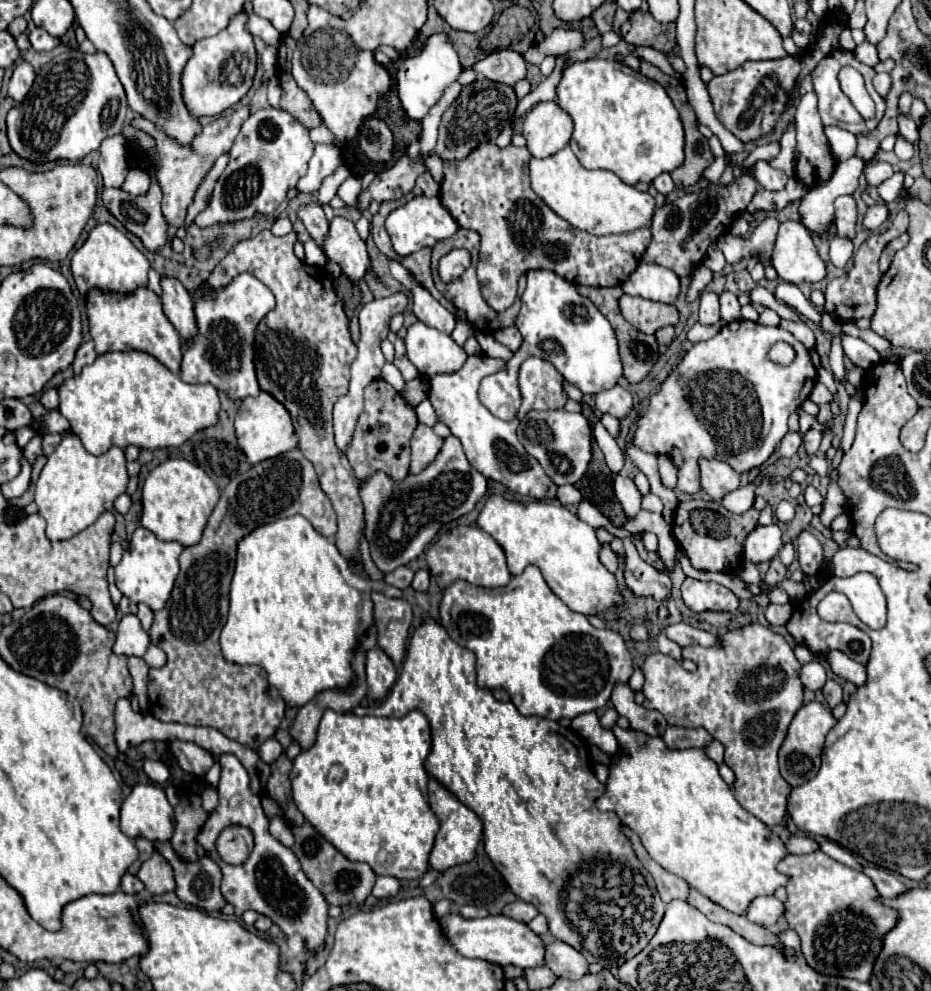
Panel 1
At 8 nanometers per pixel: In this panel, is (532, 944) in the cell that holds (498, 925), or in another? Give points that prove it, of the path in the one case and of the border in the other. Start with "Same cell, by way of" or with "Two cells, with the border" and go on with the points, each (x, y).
Same cell, by way of (516, 928), (522, 943)

